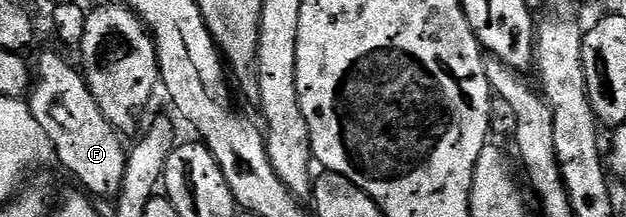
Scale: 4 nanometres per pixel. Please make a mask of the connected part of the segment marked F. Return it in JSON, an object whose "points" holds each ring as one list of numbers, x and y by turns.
{"points":[[55,52,41,53,39,61,33,64,29,103,33,118,49,134,57,160,59,156,60,162,88,188,86,191,92,197,118,197,125,178,128,149,123,148,124,137,105,118,101,106,97,106,82,71]]}

